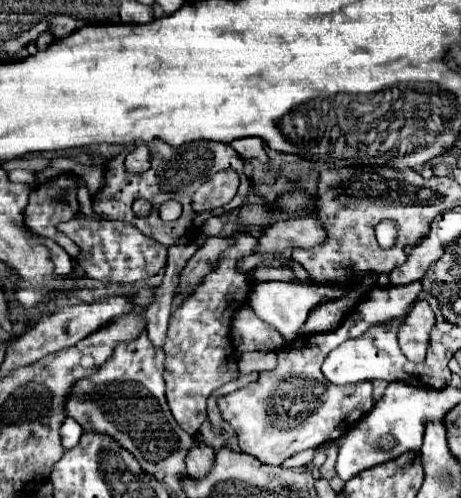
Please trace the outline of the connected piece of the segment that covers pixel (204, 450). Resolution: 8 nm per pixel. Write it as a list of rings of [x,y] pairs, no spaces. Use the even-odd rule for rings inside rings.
[[[196,441],[190,449],[190,455],[186,457],[188,475],[192,479],[202,479],[202,475],[208,475],[208,471],[214,465],[214,457],[216,457],[216,451],[212,447],[202,445],[202,443]]]

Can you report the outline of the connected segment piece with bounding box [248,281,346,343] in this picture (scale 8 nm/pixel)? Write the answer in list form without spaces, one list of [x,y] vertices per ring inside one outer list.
[[[266,281],[266,283],[256,283],[254,289],[250,291],[250,299],[248,305],[254,309],[254,313],[264,319],[266,323],[270,323],[272,327],[276,327],[280,331],[280,335],[286,339],[286,343],[294,341],[302,329],[302,325],[306,323],[308,311],[312,307],[316,307],[320,303],[320,299],[324,297],[342,297],[346,291],[334,291],[334,287],[322,287],[322,285],[308,285],[308,283],[282,283],[282,281]]]

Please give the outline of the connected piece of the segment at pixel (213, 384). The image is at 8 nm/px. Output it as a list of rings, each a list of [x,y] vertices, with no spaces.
[[[242,235],[242,239],[238,239],[238,247],[232,247],[226,251],[226,255],[222,255],[218,271],[206,275],[202,285],[198,285],[194,293],[182,301],[182,307],[170,315],[168,337],[162,347],[166,353],[166,399],[174,419],[190,435],[196,435],[202,423],[208,419],[206,401],[212,391],[228,381],[238,379],[240,375],[238,351],[230,337],[230,321],[238,307],[238,299],[242,305],[250,291],[248,273],[240,271],[238,263],[246,255],[254,253],[256,245],[258,241],[254,237]]]

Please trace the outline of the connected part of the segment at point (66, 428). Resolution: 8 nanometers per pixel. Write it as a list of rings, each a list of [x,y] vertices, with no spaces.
[[[66,417],[64,423],[62,423],[62,429],[60,429],[60,435],[62,435],[62,445],[64,445],[64,449],[72,449],[72,447],[80,441],[82,427],[80,427],[72,417]]]

